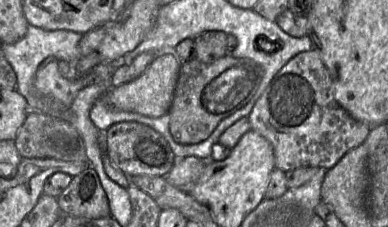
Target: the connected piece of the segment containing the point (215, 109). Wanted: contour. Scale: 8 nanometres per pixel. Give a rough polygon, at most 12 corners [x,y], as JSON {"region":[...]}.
{"region":[[231,53],[182,62],[172,137],[205,140],[251,100],[262,69]]}

